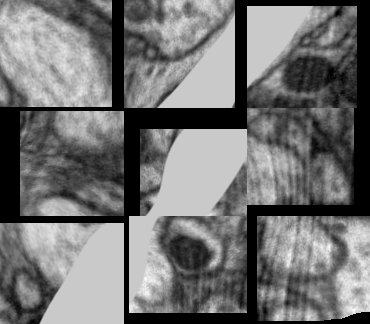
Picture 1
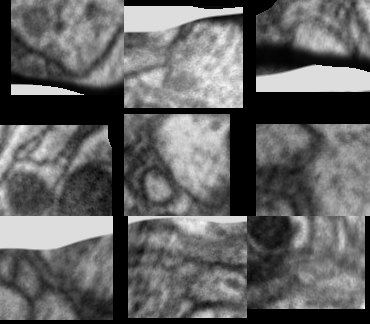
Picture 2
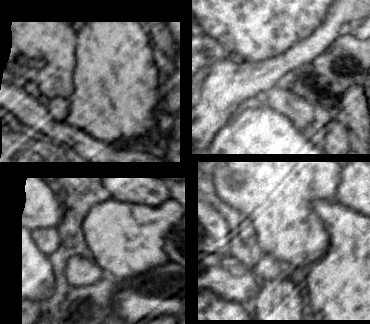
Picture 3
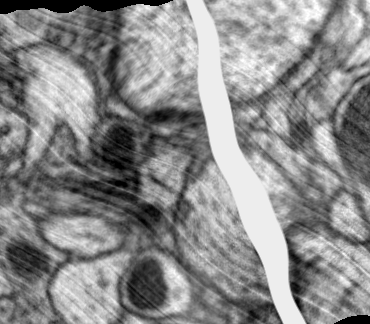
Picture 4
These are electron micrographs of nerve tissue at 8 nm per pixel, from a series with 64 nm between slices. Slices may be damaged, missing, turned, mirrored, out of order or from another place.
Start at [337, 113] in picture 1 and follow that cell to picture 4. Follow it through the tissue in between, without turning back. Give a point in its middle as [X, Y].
[323, 138]

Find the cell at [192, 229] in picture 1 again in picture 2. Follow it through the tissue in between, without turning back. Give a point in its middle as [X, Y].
[278, 224]

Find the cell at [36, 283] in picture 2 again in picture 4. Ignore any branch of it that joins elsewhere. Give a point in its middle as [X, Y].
[325, 177]

